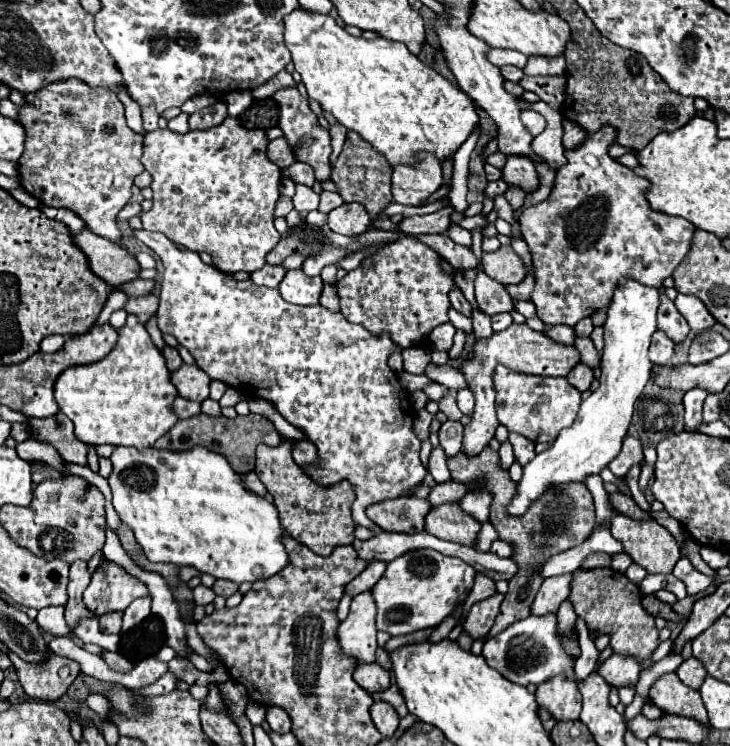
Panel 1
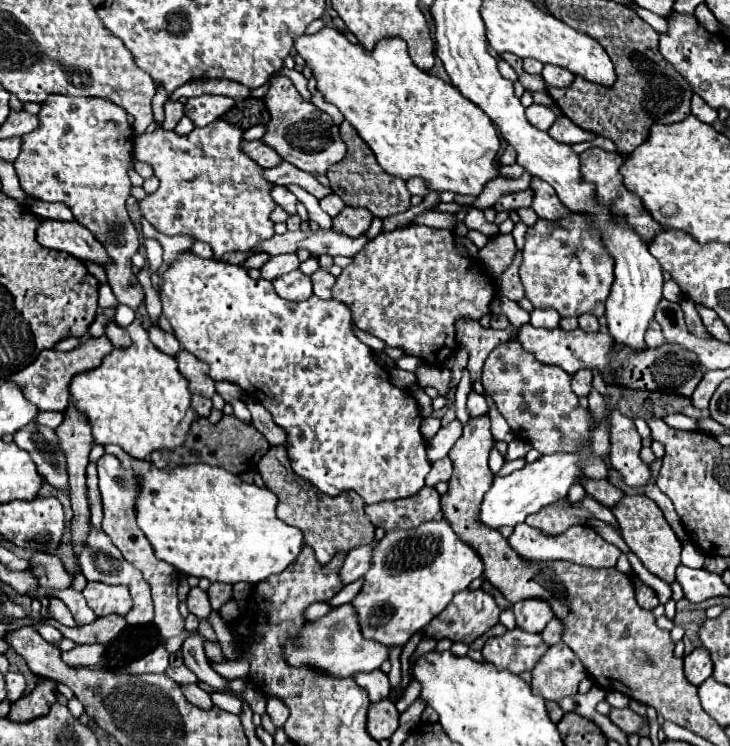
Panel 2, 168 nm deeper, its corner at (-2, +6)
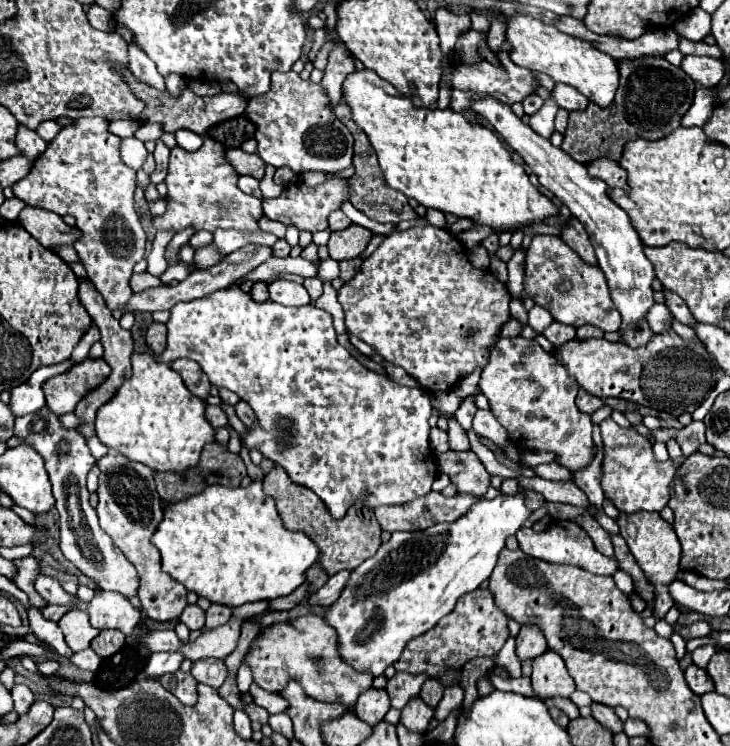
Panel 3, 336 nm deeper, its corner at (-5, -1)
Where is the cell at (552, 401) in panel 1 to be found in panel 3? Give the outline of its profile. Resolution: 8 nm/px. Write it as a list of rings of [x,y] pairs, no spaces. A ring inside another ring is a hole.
[[[522,336],[500,338],[496,346],[492,348],[490,360],[480,376],[480,392],[488,398],[490,412],[506,428],[510,442],[522,450],[534,450],[534,452],[552,450],[558,454],[556,462],[572,472],[586,468],[594,458],[590,416],[582,414],[574,404],[578,390],[580,386],[576,384],[576,380],[572,380],[572,376],[568,376],[568,370],[564,368],[564,364],[560,364],[552,354],[544,352],[538,342],[526,340]]]

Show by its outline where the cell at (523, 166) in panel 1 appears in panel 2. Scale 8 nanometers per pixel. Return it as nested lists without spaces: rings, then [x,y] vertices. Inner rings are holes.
[[[531,177],[529,187],[533,189],[533,205],[531,209],[543,219],[559,219],[569,215],[569,209],[559,201],[555,189],[537,177]]]

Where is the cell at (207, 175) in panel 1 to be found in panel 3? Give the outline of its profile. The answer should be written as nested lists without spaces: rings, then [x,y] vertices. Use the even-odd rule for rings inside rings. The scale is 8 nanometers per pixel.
[[[204,138],[204,144],[196,152],[186,152],[182,148],[172,148],[170,150],[170,166],[168,166],[168,176],[166,176],[166,186],[168,186],[168,208],[166,214],[160,218],[154,218],[154,228],[172,228],[176,232],[184,230],[186,226],[194,226],[196,230],[208,230],[214,232],[216,228],[236,228],[236,230],[258,230],[258,220],[264,216],[262,214],[262,199],[254,198],[244,194],[236,182],[238,174],[234,168],[226,162],[224,158],[224,148],[220,142],[212,138]]]

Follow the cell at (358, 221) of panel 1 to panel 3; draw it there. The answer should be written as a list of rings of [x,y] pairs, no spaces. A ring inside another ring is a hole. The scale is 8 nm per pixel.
[[[352,224],[346,230],[330,234],[328,254],[330,254],[330,258],[334,258],[338,262],[358,258],[360,252],[366,248],[366,244],[368,244],[370,238],[372,238],[372,232],[368,228]]]

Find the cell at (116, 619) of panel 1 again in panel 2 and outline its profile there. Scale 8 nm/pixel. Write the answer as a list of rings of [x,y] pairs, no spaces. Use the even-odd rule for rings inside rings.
[[[109,615],[109,617],[99,617],[93,623],[85,625],[85,627],[63,627],[63,625],[55,625],[67,639],[73,639],[75,643],[83,645],[83,643],[109,643],[113,641],[121,629],[125,627],[125,619],[117,617],[117,615]]]

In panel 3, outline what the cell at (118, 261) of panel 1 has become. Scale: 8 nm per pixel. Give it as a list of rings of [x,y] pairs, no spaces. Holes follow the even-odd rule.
[[[32,206],[22,208],[18,216],[18,224],[24,230],[28,230],[28,234],[34,236],[46,248],[58,246],[58,244],[74,244],[80,236],[76,228],[70,228],[64,224],[62,216],[52,214],[48,210],[32,208]]]

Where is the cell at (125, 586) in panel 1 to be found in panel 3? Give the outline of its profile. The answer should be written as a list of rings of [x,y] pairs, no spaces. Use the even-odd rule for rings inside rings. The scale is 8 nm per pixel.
[[[96,592],[88,606],[90,624],[98,630],[114,628],[124,634],[132,634],[140,622],[140,612],[118,592]]]

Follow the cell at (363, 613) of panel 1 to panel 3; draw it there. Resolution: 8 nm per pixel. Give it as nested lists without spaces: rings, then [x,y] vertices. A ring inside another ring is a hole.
[[[308,614],[298,616],[286,622],[274,622],[260,630],[260,636],[250,644],[244,660],[246,666],[252,670],[254,684],[264,688],[266,692],[280,694],[290,680],[296,680],[308,698],[320,700],[320,702],[340,702],[348,710],[354,708],[358,696],[366,692],[372,684],[372,676],[356,672],[350,668],[338,654],[336,644],[336,630],[330,628],[324,618]],[[324,686],[332,686],[332,690],[326,694]]]

